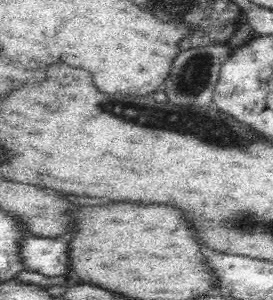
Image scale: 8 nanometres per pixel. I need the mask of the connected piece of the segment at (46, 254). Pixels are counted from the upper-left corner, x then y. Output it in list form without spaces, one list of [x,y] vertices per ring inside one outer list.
[[[24,236],[19,241],[24,271],[34,271],[44,277],[70,275],[66,261],[68,239],[68,236],[54,239]]]

